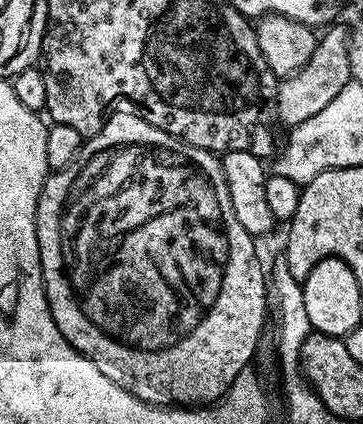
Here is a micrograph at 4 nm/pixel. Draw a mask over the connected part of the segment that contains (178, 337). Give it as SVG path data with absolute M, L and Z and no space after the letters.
M113 111L105 118L105 126L93 137L84 138L79 154L79 164L65 166L50 172L41 188L37 204L37 238L41 256L41 274L45 280L47 303L55 319L55 327L63 331L63 339L71 343L111 383L123 387L147 405L162 407L204 407L225 396L238 375L250 368L249 360L257 353L261 341L261 328L265 325L265 297L267 301L267 273L261 270L257 258L255 239L243 231L235 207L231 203L231 191L227 187L225 166L216 153L195 147L167 131L159 131L136 111Z

